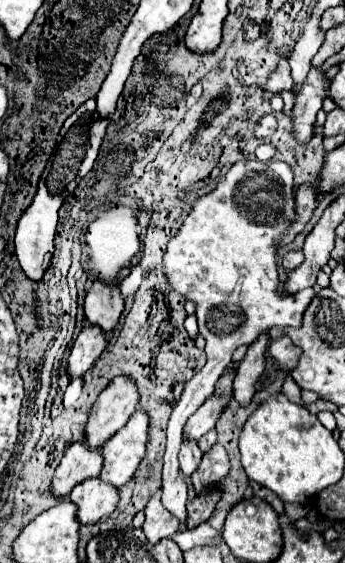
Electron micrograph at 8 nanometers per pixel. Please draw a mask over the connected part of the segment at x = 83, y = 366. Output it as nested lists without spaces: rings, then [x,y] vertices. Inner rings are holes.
[[[87,326],[81,330],[81,334],[75,338],[69,360],[67,360],[67,374],[71,378],[83,378],[95,364],[95,360],[101,356],[107,340],[101,330],[95,326]]]

